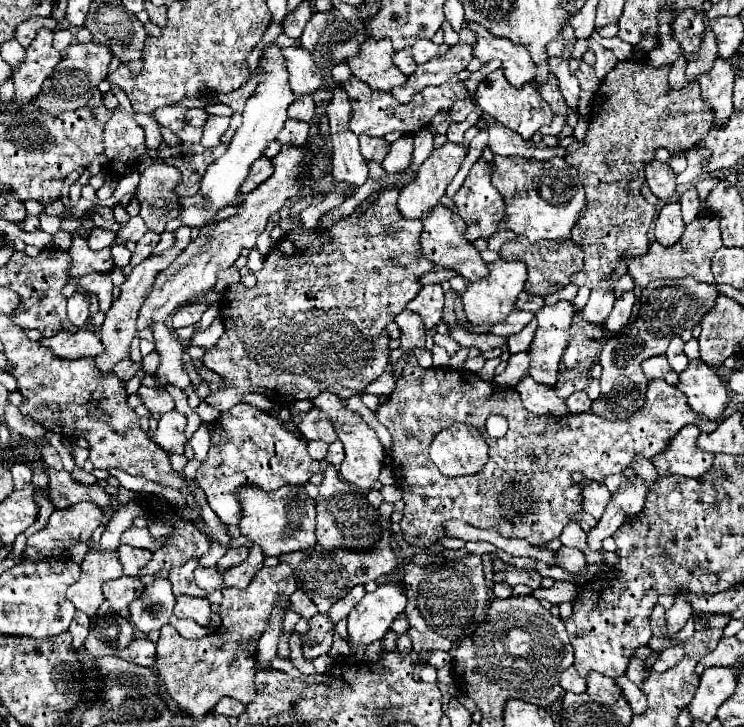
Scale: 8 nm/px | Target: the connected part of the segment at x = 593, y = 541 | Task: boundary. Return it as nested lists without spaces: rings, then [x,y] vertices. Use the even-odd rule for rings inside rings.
[[[640,477],[636,483],[628,481],[626,485],[622,485],[618,489],[618,493],[612,495],[612,501],[608,503],[598,525],[588,531],[588,537],[586,537],[588,547],[590,549],[602,549],[602,541],[616,533],[616,529],[624,523],[626,515],[636,515],[644,509],[646,493],[648,493],[646,485],[642,483]]]

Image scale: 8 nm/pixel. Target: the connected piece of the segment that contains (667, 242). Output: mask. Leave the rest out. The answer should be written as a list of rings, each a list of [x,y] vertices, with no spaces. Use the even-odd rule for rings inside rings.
[[[670,201],[666,203],[654,223],[654,235],[656,241],[662,243],[664,247],[674,245],[684,233],[684,221],[680,215],[680,203],[678,201]]]

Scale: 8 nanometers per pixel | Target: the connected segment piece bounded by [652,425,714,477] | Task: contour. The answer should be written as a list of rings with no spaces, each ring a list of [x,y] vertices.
[[[686,425],[670,441],[668,451],[652,459],[660,477],[668,477],[668,475],[702,477],[702,473],[710,471],[714,455],[704,453],[696,447],[696,441],[698,441],[700,433],[702,431],[696,425]]]

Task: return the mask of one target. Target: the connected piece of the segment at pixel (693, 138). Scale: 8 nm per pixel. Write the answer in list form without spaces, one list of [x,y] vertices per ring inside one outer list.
[[[620,61],[594,93],[586,145],[566,155],[566,161],[578,171],[588,201],[572,229],[572,239],[584,251],[584,269],[570,277],[576,287],[598,289],[604,279],[614,287],[626,275],[628,261],[646,253],[656,207],[646,203],[640,193],[644,165],[654,159],[658,147],[670,153],[688,151],[714,123],[714,113],[702,101],[698,81],[676,91],[668,85],[668,73],[670,65],[652,67],[646,61]]]

